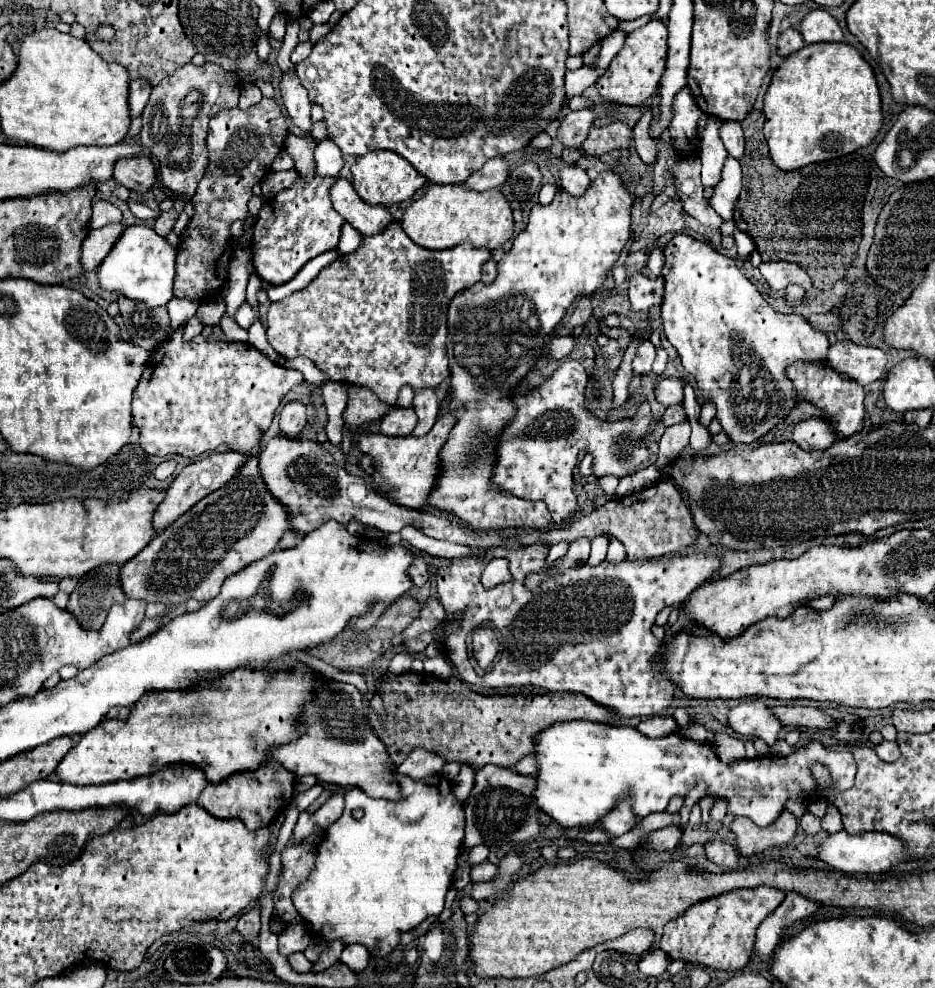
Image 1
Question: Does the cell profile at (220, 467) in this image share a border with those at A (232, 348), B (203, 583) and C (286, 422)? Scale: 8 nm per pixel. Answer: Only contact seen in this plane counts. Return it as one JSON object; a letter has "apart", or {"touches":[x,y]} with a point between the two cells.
{"A":{"touches":[235,451]},"B":{"touches":[203,498]},"C":"apart"}

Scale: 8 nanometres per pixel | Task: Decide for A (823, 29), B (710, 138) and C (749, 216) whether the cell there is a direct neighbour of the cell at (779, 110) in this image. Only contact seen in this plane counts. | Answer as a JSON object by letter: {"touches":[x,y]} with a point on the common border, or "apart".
{"A":{"touches":[823,41]},"B":"apart","C":{"touches":[798,168]}}

